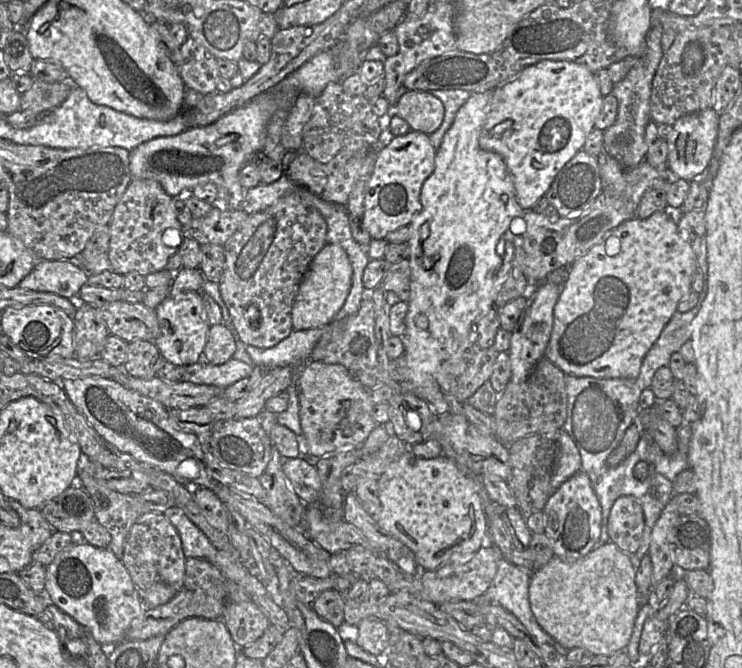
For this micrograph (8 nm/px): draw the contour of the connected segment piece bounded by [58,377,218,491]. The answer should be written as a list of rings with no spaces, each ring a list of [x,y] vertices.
[[[101,377],[64,379],[58,382],[71,403],[86,418],[94,430],[107,442],[123,453],[130,454],[140,462],[150,464],[173,476],[180,484],[191,489],[215,489],[216,483],[208,476],[203,461],[201,439],[192,433],[181,430],[170,418],[168,409],[160,402],[116,382]]]

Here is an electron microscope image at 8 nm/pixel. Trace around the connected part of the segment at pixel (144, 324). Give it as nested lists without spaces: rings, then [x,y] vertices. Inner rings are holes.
[[[115,301],[98,309],[111,335],[127,343],[134,340],[154,342],[159,334],[155,310],[142,302]]]

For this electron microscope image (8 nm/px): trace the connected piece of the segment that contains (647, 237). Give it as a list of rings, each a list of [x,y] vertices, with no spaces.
[[[666,207],[664,211],[655,212],[646,219],[637,217],[621,223],[616,228],[606,232],[599,243],[595,244],[587,254],[577,259],[568,269],[568,279],[563,285],[560,297],[554,307],[553,327],[550,340],[545,350],[545,358],[558,367],[565,375],[593,378],[626,378],[638,377],[643,360],[659,338],[662,330],[677,311],[679,302],[688,296],[692,290],[692,280],[697,270],[697,256],[690,242],[686,242],[678,228],[680,209]]]

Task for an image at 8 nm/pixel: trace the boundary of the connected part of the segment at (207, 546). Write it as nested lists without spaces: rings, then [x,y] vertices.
[[[169,508],[164,516],[177,529],[186,558],[202,558],[214,562],[218,550],[206,534],[180,508]]]

